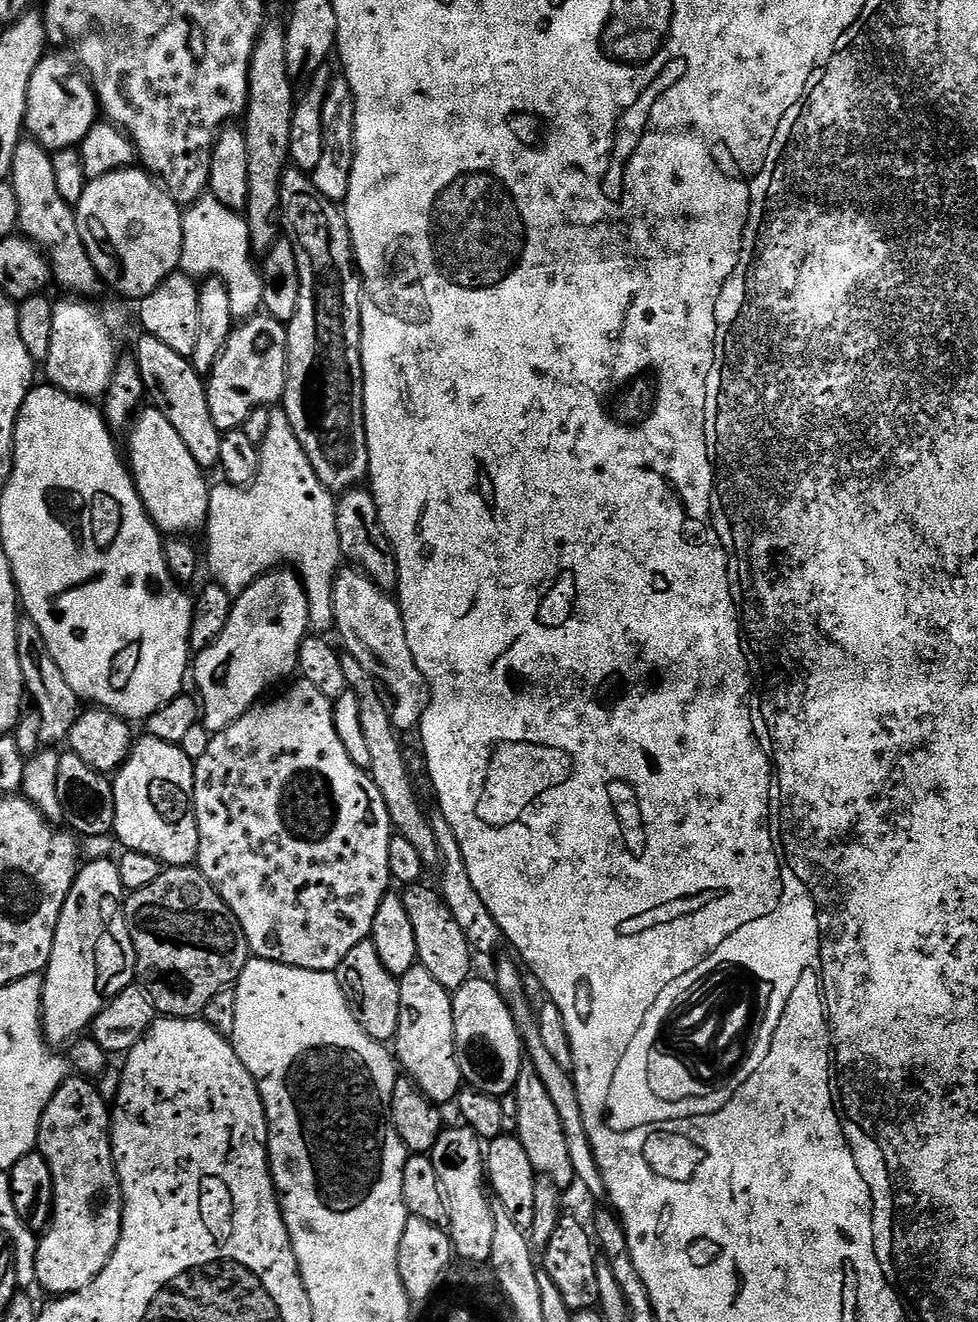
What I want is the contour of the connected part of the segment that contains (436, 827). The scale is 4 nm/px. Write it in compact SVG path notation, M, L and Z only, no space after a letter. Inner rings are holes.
M438 806L429 811L429 820L431 829L434 830L434 836L437 839L441 857L442 886L440 885L440 893L447 905L450 906L455 921L458 922L458 926L466 935L466 940L473 951L479 955L480 953L488 954L494 951L499 944L502 944L503 936L500 927L494 920L494 916L490 914L490 910L486 909L486 904L479 897L476 889L474 889L474 884L470 881L470 876L466 871L461 847L458 846L458 838L455 837L454 830L451 829L450 824L446 821L446 816L442 814Z

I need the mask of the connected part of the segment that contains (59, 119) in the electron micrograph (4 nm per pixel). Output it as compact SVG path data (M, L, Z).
M45 55L38 62L34 74L30 74L26 90L24 128L31 139L37 140L51 153L79 146L82 138L86 138L98 123L96 91L92 89L92 82L77 67L73 57L68 56Z

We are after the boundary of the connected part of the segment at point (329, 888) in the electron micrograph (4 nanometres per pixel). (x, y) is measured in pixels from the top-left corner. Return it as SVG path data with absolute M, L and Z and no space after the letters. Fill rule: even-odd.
M297 679L297 684L289 683L281 696L273 700L265 699L257 703L242 718L238 718L226 730L212 736L210 746L206 746L206 754L194 761L194 806L198 822L198 854L196 864L200 873L214 886L214 890L230 906L234 918L242 926L248 939L248 947L253 957L278 962L286 966L294 966L302 970L335 973L340 967L342 958L354 950L372 935L374 914L378 914L378 906L382 906L382 898L389 895L390 881L390 842L394 835L392 819L386 810L386 802L382 802L382 794L378 794L378 786L374 786L372 777L365 769L357 766L346 754L346 746L342 746L342 738L338 738L338 730L334 726L333 701L322 694L322 690L310 686L310 682Z

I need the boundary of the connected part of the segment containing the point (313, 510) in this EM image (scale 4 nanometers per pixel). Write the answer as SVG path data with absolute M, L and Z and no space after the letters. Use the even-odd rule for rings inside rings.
M283 410L270 411L270 431L266 442L260 445L260 465L254 482L247 486L237 486L227 482L213 487L208 494L208 552L206 548L206 572L211 579L222 586L232 597L241 596L260 576L287 566L299 576L308 591L308 623L317 633L324 634L336 623L334 618L334 582L342 568L340 543L338 542L338 522L336 521L337 497L314 474L302 442L290 426L290 418Z

